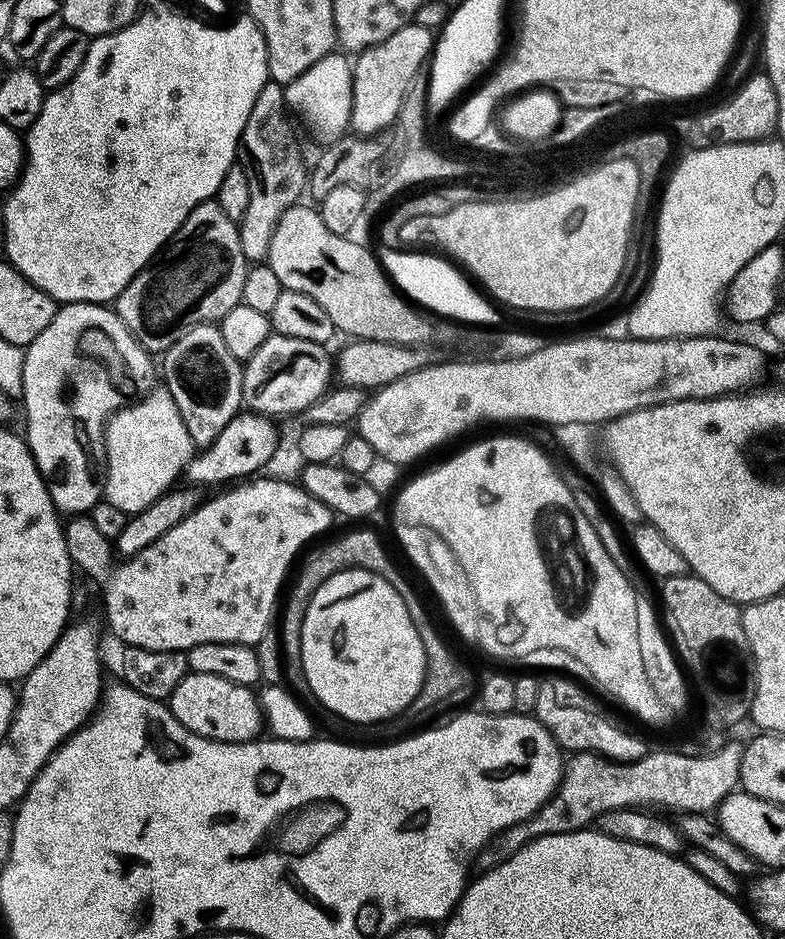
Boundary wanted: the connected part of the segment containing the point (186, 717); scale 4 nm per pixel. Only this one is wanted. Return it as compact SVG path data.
M189 672L182 682L178 682L170 697L170 707L174 718L178 718L186 730L207 740L241 744L257 739L265 727L264 711L260 708L257 693L241 684L226 682L226 678L218 678L218 674Z

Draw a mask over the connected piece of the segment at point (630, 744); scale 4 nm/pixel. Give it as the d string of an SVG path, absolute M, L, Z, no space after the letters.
M540 688L536 692L536 701L530 708L531 715L536 717L536 723L554 738L554 742L565 753L593 752L595 756L605 756L607 760L616 760L619 764L629 764L638 758L647 756L650 745L640 736L619 728L608 716L600 712L591 712L580 704L563 704L556 697L552 688Z

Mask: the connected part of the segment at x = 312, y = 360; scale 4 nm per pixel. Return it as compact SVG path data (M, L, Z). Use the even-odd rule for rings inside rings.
M271 333L262 342L258 350L243 365L243 403L249 411L269 418L276 416L301 415L313 406L314 402L322 399L334 380L334 358L325 345L305 342L298 338L287 338L286 335Z

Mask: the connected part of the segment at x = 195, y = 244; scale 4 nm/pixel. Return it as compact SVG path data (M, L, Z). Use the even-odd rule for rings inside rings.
M215 199L202 202L193 212L188 215L186 222L181 228L176 231L174 239L153 259L151 264L148 264L131 280L128 285L117 294L114 301L114 310L118 314L118 318L122 318L122 322L130 330L130 334L134 334L134 338L141 344L147 352L153 354L164 354L168 348L174 346L176 342L188 331L193 330L199 324L215 325L226 314L230 314L230 310L234 310L237 304L241 303L243 298L243 283L246 282L247 274L250 269L249 261L244 259L242 254L242 246L240 245L240 230L235 219L231 220L228 217L228 212L222 205L216 204Z

